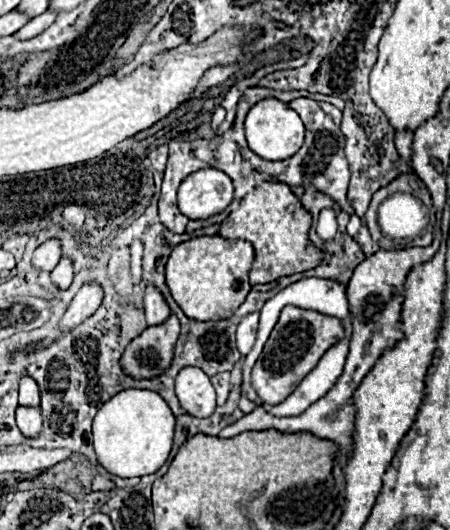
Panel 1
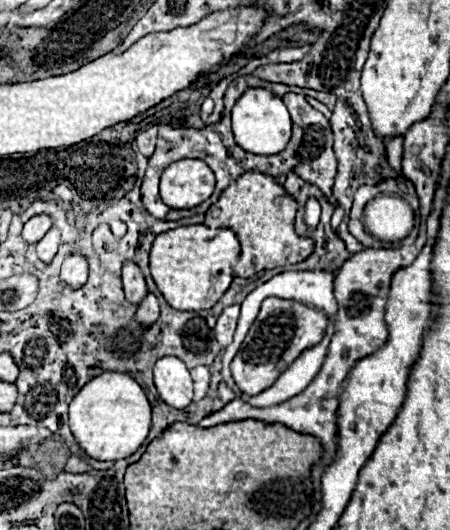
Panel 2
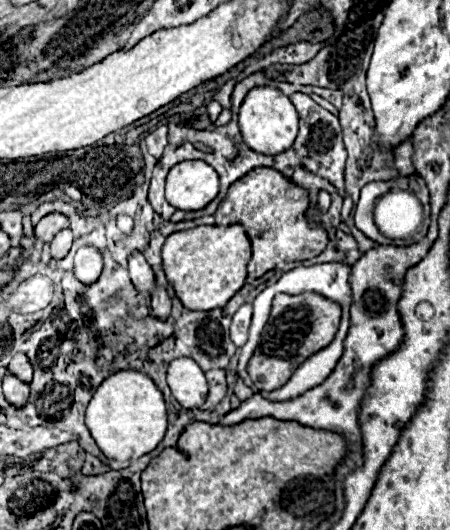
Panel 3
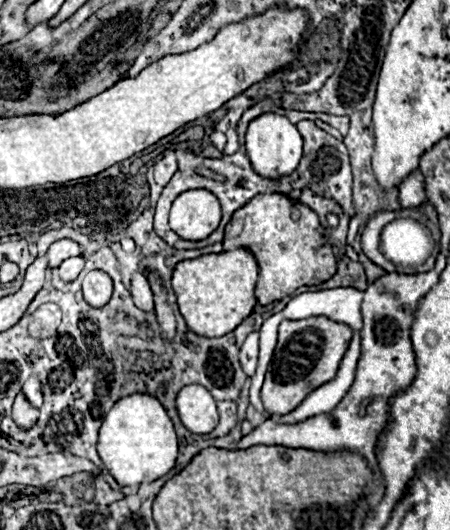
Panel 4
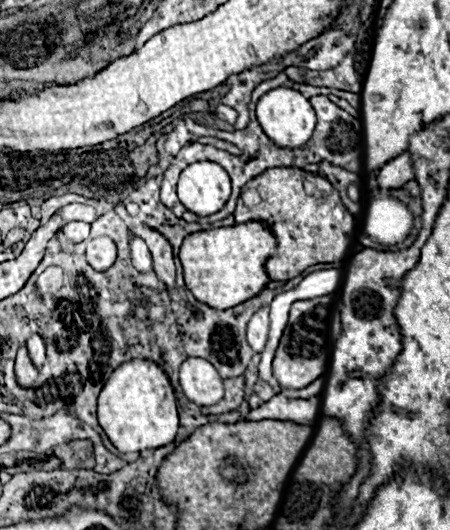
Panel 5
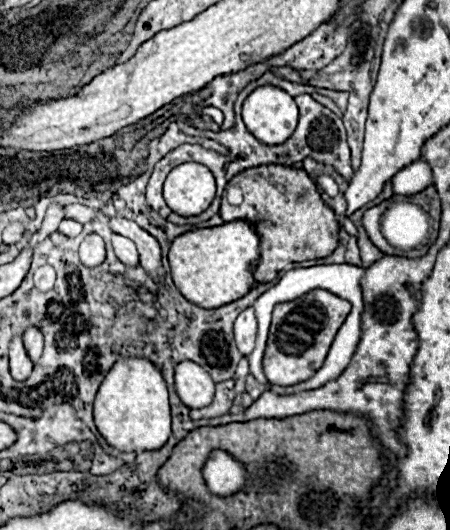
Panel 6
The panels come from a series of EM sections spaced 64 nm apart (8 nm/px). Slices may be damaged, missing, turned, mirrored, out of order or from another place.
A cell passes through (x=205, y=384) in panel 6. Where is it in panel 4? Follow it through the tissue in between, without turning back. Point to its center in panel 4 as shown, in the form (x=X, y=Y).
(x=198, y=410)

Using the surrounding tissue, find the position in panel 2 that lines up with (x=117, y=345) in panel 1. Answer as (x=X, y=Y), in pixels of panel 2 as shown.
(x=95, y=330)

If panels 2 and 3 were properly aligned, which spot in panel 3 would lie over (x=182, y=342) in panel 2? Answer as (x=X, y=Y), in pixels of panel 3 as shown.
(x=194, y=342)

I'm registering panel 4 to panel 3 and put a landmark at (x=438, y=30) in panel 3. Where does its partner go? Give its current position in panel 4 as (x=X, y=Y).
(x=441, y=54)

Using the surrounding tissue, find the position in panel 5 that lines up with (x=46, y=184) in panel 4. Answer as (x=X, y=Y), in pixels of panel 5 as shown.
(x=50, y=151)

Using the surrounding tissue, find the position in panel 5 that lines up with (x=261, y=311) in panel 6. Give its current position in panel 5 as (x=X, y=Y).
(x=277, y=313)

